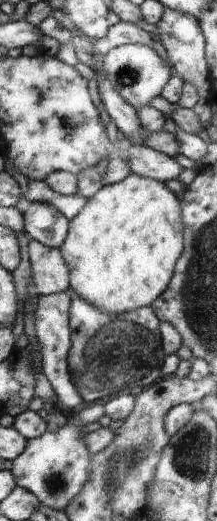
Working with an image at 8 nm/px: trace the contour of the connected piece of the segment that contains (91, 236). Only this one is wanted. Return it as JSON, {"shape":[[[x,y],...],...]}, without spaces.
{"shape":[[[132,173],[116,185],[104,185],[86,200],[82,211],[69,220],[70,229],[64,243],[59,247],[64,259],[72,263],[72,287],[88,303],[95,304],[104,312],[122,315],[152,303],[166,291],[176,261],[183,251],[182,209],[172,191],[162,182],[137,176]]]}

